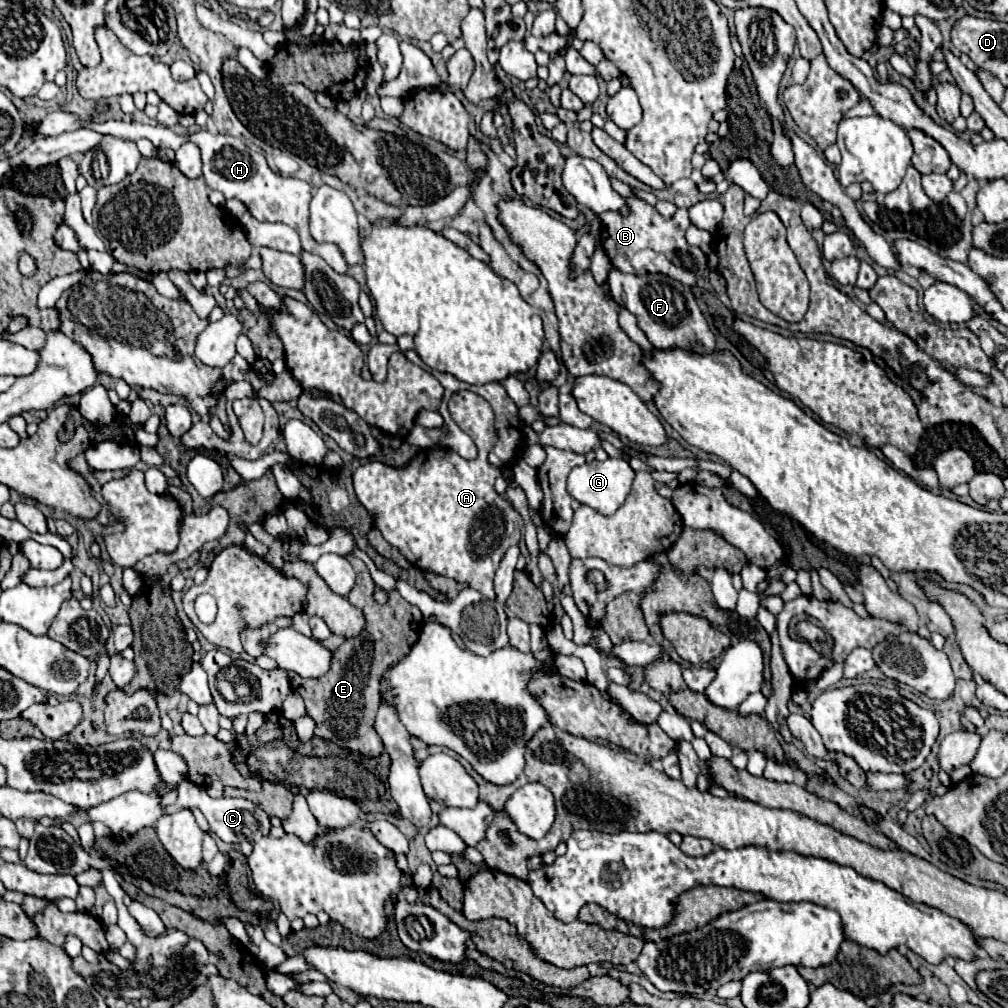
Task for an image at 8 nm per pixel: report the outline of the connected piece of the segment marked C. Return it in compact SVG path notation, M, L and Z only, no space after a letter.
M190 780L178 784L178 800L172 806L168 806L166 812L176 812L182 808L198 808L206 816L212 832L216 832L224 842L230 844L238 844L244 838L248 842L256 842L260 836L268 836L272 828L270 816L264 810L260 810L254 802L244 798L210 798L202 786L196 786Z

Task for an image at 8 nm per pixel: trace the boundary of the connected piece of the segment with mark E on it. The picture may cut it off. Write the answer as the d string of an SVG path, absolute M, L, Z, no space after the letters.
M346 556L356 574L356 586L348 594L348 600L360 608L366 616L366 628L358 638L346 640L332 658L330 672L324 678L318 680L304 680L294 672L288 672L291 687L302 696L306 712L316 722L314 734L332 740L338 746L358 750L366 756L378 756L382 754L382 740L374 730L374 716L380 704L380 680L384 670L398 660L400 656L406 656L408 650L418 640L420 628L422 628L422 614L416 606L406 602L398 592L390 592L388 604L380 606L372 600L372 588L374 582L370 578L370 572L362 560L356 556Z

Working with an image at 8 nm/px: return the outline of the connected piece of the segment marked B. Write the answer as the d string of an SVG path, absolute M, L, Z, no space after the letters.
M626 198L626 202L628 202L628 214L620 214L612 210L600 214L602 248L606 250L610 262L622 272L630 272L630 274L642 274L642 270L660 272L682 282L684 286L694 286L708 270L708 260L698 246L690 246L686 242L686 230L692 226L688 218L688 210L678 208L676 214L670 220L666 220L656 212L654 206L638 198Z

